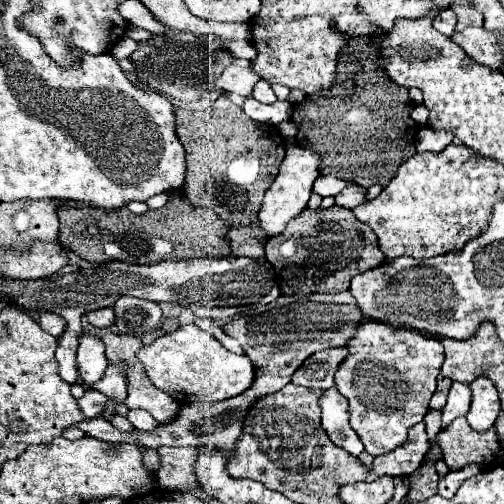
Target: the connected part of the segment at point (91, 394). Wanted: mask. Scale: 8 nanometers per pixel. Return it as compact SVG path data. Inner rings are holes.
M88 388L84 396L78 400L78 406L86 418L98 418L108 404L112 404L112 400L108 400L106 394L100 394L98 390L92 388Z

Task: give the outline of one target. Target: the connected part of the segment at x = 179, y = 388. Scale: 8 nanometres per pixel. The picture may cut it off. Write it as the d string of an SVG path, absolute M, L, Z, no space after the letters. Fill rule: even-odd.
M194 324L180 326L176 332L144 344L136 356L144 364L146 376L152 380L152 384L176 398L176 402L182 406L190 402L220 402L238 396L256 380L256 368L246 354L238 356L228 352L214 336L206 334Z

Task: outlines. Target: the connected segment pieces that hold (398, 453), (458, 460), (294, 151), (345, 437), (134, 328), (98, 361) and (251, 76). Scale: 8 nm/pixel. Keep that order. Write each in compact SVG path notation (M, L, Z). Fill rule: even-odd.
M420 422L408 430L408 440L400 448L376 456L370 470L376 476L384 476L384 474L410 476L420 468L428 450L430 450L430 438L426 434L426 424Z
M465 417L454 419L436 437L436 444L442 450L442 460L450 470L460 470L466 464L490 462L500 450L494 428L486 432L476 432Z
M294 144L286 148L286 158L284 158L284 162L280 166L280 174L276 176L272 186L266 190L266 196L264 196L260 214L258 214L260 216L260 224L264 226L268 236L280 234L284 230L284 226L288 224L288 220L296 218L306 208L312 184L320 174L318 172L318 164L320 164L320 158L318 158L316 152L304 150L304 148L294 146Z
M330 388L326 390L326 396L320 398L320 408L322 408L322 426L330 440L336 446L350 452L352 456L360 456L364 446L356 432L350 428L348 400L344 400L344 396L336 388Z
M122 296L114 304L114 312L116 312L116 328L120 334L144 336L148 332L154 332L162 322L162 310L156 302L132 296Z
M92 334L80 336L76 358L78 358L78 374L86 386L92 386L94 382L98 382L104 374L104 368L108 366L108 360L104 356L104 344Z
M232 60L232 64L216 78L216 88L224 92L236 92L240 96L250 96L258 80L260 76L252 72L252 64L248 60Z

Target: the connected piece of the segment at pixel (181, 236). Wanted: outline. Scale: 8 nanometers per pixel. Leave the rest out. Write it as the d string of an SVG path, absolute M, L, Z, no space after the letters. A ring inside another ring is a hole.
M180 190L170 192L170 198L168 192L156 194L146 204L158 210L148 210L146 214L138 216L132 214L128 208L122 208L120 212L96 212L96 208L60 206L56 210L60 218L58 240L66 250L88 262L122 260L130 264L156 264L162 260L188 260L200 256L220 258L230 254L228 242L224 240L228 226L224 220L218 218L214 210L192 208L188 198ZM108 244L116 244L116 256L106 252Z

